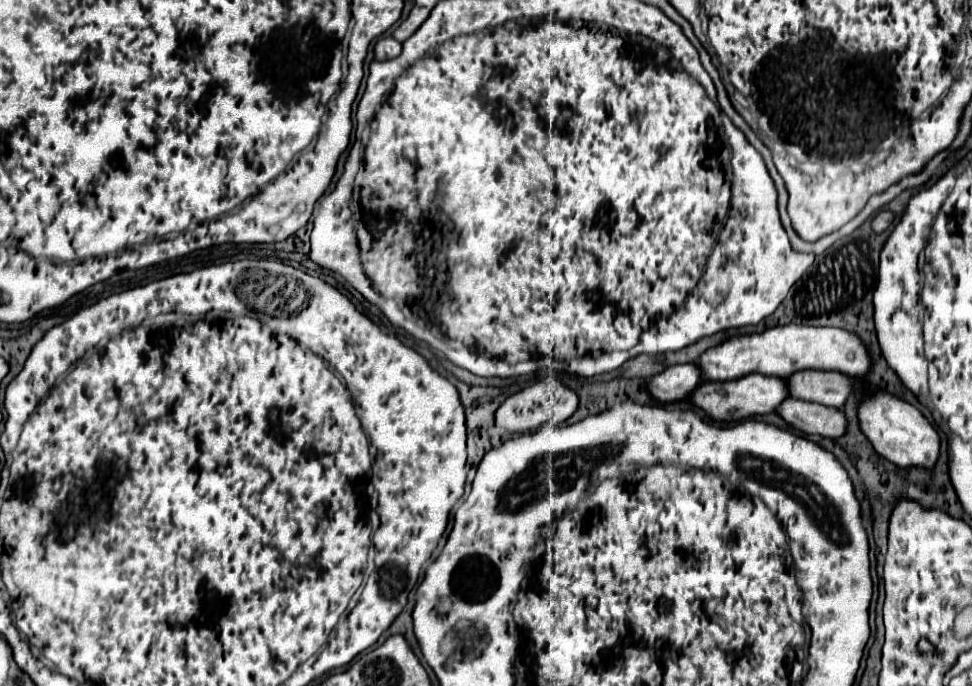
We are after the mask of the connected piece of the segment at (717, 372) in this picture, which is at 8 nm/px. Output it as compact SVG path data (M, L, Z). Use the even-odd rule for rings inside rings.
M800 324L774 326L756 334L738 334L730 336L726 342L708 348L698 364L702 382L724 382L742 378L750 372L760 372L768 376L788 378L792 372L814 368L814 370L838 370L844 374L864 374L870 368L870 358L866 346L858 342L856 334L838 330L838 328L812 328Z

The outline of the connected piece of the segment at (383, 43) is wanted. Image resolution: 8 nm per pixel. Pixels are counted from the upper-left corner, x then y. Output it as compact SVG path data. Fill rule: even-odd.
M386 36L386 38L380 38L374 46L374 54L376 54L376 60L390 60L394 56L398 56L402 52L402 44L398 40L394 40L392 36Z

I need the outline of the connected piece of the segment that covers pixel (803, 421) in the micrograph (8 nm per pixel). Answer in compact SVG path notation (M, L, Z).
M786 398L778 406L776 414L792 428L806 434L838 438L846 432L846 418L838 408L826 408L822 404L808 404L802 400Z

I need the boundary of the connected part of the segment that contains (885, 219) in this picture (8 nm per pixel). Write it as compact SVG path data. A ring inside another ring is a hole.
M882 210L882 212L878 212L878 214L872 218L872 230L880 234L880 232L884 232L884 230L890 226L892 220L894 220L894 214L888 212L888 210Z

